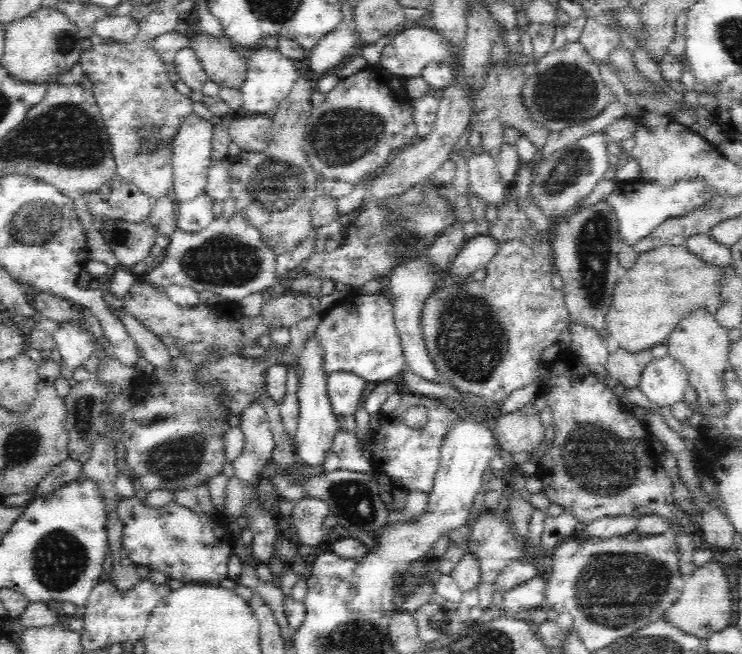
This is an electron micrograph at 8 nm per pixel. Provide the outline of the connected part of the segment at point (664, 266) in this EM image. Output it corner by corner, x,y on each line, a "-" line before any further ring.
664,245
650,250
638,256
634,267
625,272
626,274
623,273
622,279
617,282
613,292
613,301
605,318
606,331
608,331
609,341
613,347
634,353
651,350
656,345
665,344
682,319
695,310
706,309
708,300
719,298
721,279
724,278
724,269
694,257
694,254
682,245

